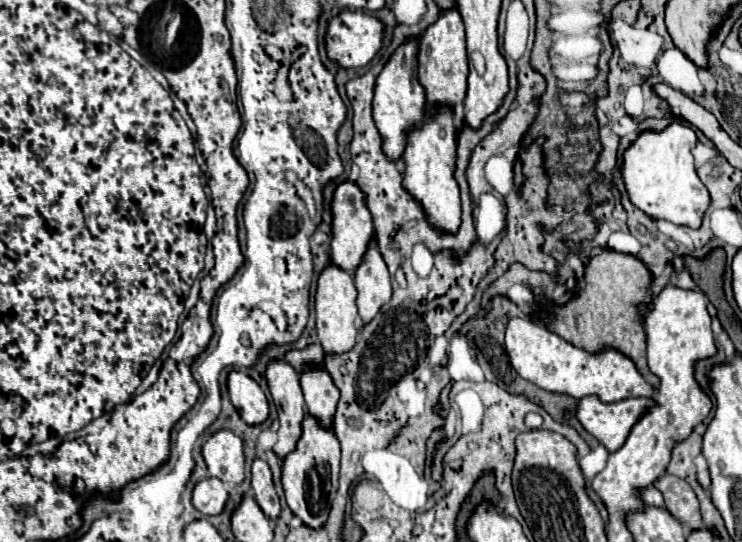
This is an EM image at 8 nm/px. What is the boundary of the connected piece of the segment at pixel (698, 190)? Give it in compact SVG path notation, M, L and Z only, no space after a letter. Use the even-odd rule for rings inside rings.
M672 122L660 132L640 132L638 138L626 148L624 162L620 168L630 202L652 218L698 228L702 222L702 214L710 202L710 196L694 168L694 158L690 152L694 144L694 130L682 122Z

